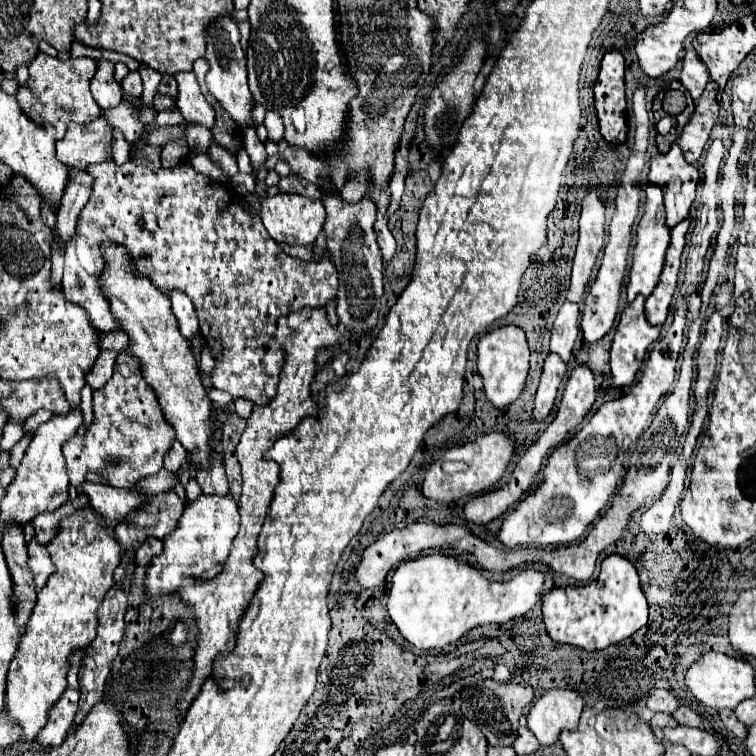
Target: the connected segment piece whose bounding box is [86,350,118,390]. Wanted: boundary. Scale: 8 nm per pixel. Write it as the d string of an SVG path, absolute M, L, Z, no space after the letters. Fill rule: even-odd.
M104 350L104 352L100 352L96 364L94 364L92 370L86 374L86 382L92 386L92 390L102 388L102 386L110 380L110 376L112 376L112 372L114 372L116 356L118 356L118 354L116 354L114 350Z

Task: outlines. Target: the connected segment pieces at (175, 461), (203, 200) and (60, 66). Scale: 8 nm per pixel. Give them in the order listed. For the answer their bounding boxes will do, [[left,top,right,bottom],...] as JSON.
[[164,440,188,472],[62,146,338,406],[16,54,102,140]]

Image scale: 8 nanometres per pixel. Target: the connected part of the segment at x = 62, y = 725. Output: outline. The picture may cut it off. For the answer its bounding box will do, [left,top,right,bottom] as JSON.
[36,650,84,748]

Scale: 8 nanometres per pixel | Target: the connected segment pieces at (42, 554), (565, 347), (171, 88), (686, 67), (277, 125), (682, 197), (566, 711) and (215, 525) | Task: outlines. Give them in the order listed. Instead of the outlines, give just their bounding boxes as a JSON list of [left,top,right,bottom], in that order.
[[28,540,54,590],[550,302,580,362],[158,74,176,96],[680,48,710,100],[264,110,284,142],[648,144,698,228],[528,688,586,746],[144,494,238,598]]

